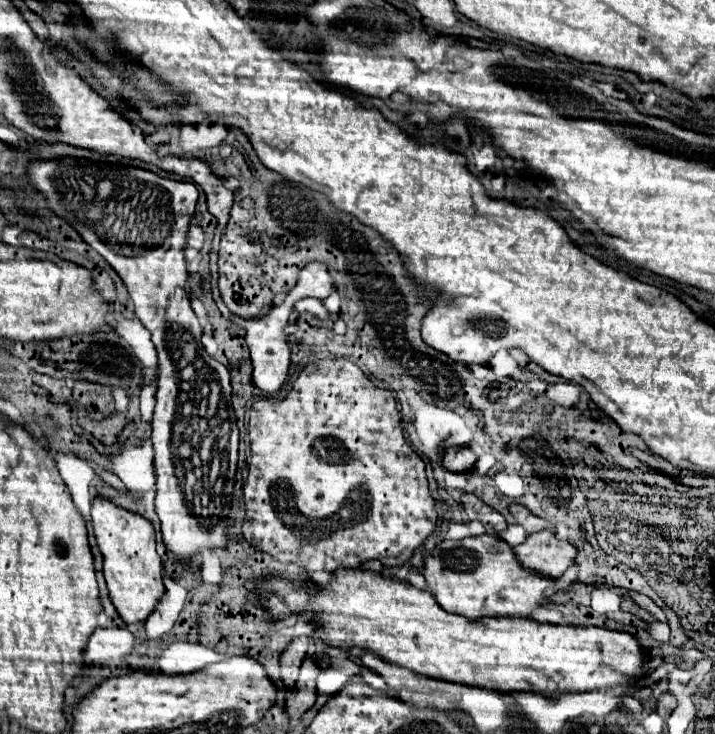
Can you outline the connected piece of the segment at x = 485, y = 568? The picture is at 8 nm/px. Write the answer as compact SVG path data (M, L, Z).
M494 535L442 541L424 559L422 575L442 609L468 619L500 615L528 617L534 607L544 603L544 589L554 585L552 579L526 571L514 557L514 551Z

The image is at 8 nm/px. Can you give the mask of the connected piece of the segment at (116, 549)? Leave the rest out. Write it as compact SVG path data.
M98 495L92 499L92 527L94 527L94 535L96 535L96 543L98 549L104 557L104 577L110 589L110 599L116 607L116 611L120 613L120 617L124 619L124 623L144 623L144 619L150 615L150 611L154 611L160 595L164 593L164 585L162 585L162 561L156 553L156 541L154 541L154 527L148 519L134 515L118 505L114 505L110 499Z

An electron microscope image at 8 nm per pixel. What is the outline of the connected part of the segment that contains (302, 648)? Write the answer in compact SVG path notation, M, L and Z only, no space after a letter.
M296 637L296 639L292 639L288 643L288 647L280 655L280 665L282 667L288 667L288 665L300 667L302 659L306 657L306 649L308 649L308 637Z

